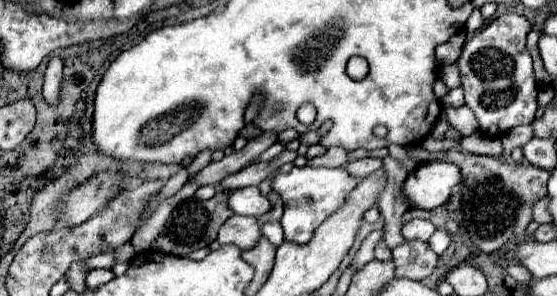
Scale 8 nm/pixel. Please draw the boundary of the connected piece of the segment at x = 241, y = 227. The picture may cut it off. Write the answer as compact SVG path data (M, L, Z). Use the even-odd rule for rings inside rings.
M233 215L219 229L217 241L221 245L233 243L233 245L237 245L239 249L245 251L245 249L251 249L259 241L259 237L261 237L261 227L257 225L257 219L255 217Z

